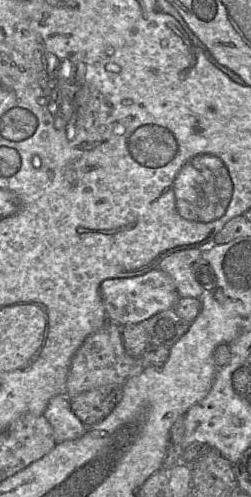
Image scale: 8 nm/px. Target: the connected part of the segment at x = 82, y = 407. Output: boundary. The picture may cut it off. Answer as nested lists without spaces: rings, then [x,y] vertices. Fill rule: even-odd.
[[[122,384],[84,391],[69,399],[72,411],[86,426],[104,420],[122,398]]]

